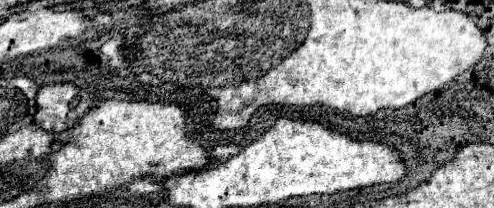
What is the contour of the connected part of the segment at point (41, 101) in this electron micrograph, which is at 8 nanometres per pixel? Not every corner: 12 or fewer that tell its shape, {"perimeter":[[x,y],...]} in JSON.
{"perimeter":[[64,83],[36,93],[32,125],[54,135],[70,129],[94,95]]}

